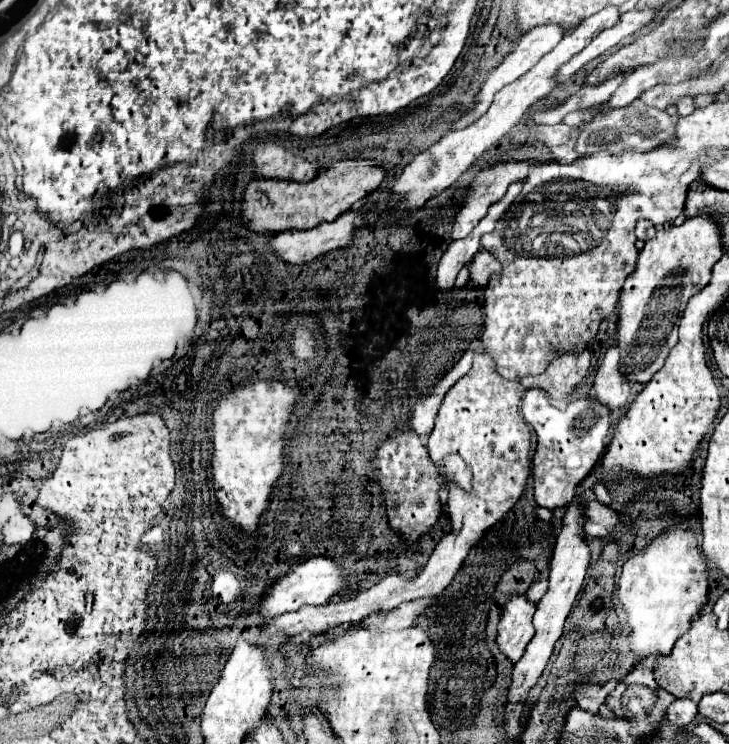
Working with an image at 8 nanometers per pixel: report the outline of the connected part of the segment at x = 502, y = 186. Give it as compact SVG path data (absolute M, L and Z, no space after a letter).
M503 163L477 173L465 197L465 203L455 217L451 239L467 237L471 229L485 217L489 205L493 205L507 193L509 183L525 177L527 177L527 163Z

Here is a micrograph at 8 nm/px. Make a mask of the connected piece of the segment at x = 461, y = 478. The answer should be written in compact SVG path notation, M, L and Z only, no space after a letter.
M451 455L445 459L445 467L447 467L447 473L449 477L459 483L463 489L469 489L471 487L471 469L463 463L463 459L459 455Z

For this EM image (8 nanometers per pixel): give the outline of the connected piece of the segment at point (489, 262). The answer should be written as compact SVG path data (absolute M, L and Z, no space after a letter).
M483 249L475 255L469 271L471 271L471 281L475 281L479 287L487 287L487 281L491 279L491 275L501 273L501 263L499 259L495 259L493 253L487 253Z

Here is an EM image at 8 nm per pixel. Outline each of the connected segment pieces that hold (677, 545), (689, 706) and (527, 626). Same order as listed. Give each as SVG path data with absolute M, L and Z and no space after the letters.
M685 529L665 531L661 537L657 537L641 553L633 555L623 565L617 597L627 615L627 625L629 625L627 641L629 641L629 651L637 661L637 665L645 661L655 661L657 657L671 653L673 643L679 639L679 635L683 635L691 627L693 617L701 611L701 605L707 599L707 579L709 579L709 571L707 571L705 557L697 549L695 535Z
M677 699L667 709L669 723L677 725L677 727L685 727L687 723L691 723L695 719L695 715L697 715L697 703L691 699Z
M513 595L505 605L505 611L497 629L497 645L499 649L517 663L525 653L527 643L533 639L531 619L535 615L535 603L527 599L527 595Z

